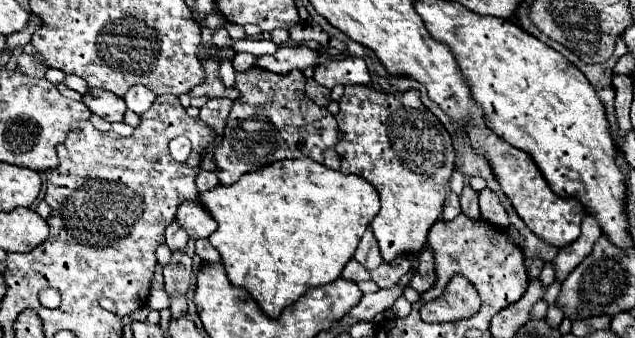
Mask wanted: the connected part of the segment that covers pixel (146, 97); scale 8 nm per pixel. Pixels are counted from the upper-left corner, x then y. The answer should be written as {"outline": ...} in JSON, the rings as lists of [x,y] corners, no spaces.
{"outline":[[[135,85],[135,87],[131,87],[131,89],[125,93],[123,99],[125,99],[125,103],[127,103],[127,107],[129,107],[131,111],[135,111],[137,115],[141,115],[141,113],[145,113],[145,111],[153,105],[155,93],[149,91],[145,85]]]}

